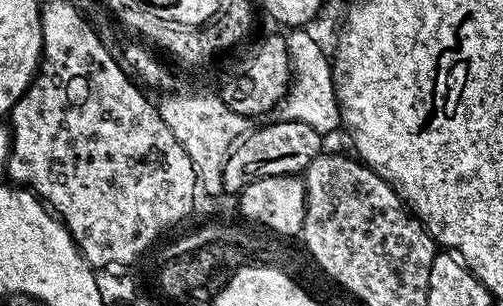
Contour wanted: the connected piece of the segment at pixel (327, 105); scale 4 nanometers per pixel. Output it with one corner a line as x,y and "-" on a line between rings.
294,28
288,34
292,85
288,97
281,103
281,117
287,122
303,122
316,128
318,134
329,136
334,129
339,129
342,120
334,91
334,71
327,51
326,54
322,51
321,44
308,31
306,28

